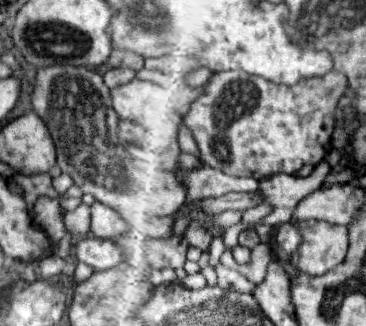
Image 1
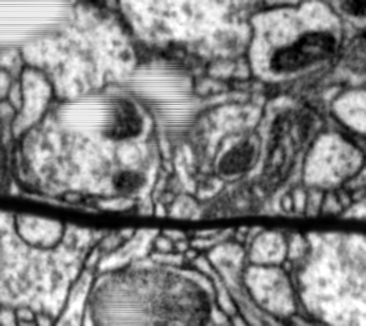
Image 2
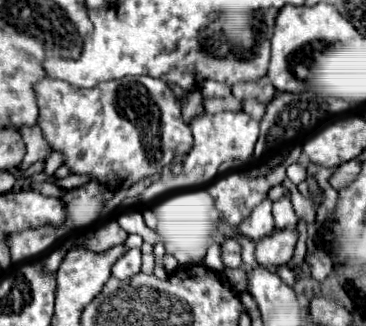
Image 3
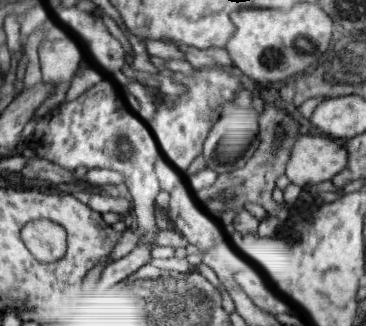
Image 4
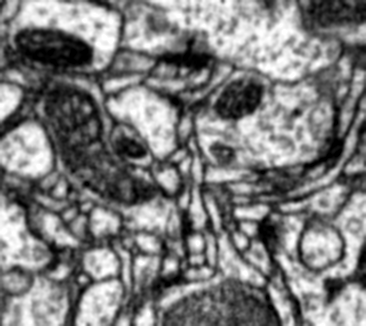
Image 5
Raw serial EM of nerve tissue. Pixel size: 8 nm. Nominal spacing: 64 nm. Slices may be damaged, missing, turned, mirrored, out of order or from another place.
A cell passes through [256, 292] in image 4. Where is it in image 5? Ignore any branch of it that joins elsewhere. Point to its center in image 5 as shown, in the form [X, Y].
[97, 307]

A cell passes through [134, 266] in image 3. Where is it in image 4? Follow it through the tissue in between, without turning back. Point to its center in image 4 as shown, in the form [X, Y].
[110, 125]

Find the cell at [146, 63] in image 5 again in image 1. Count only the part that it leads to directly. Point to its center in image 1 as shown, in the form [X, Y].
[125, 60]

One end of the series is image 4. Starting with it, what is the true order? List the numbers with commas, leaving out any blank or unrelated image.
4, 2, 5, 1, 3

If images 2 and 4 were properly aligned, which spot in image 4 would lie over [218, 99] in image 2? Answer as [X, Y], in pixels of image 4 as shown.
[210, 89]

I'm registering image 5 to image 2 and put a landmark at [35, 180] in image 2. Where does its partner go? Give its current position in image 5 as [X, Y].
[313, 159]

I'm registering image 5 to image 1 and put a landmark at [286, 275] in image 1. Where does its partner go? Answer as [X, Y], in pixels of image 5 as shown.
[286, 267]

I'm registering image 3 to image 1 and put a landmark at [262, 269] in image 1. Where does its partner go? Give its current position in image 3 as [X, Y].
[91, 248]

